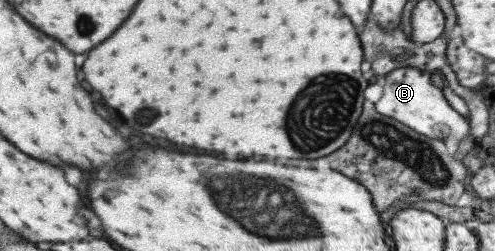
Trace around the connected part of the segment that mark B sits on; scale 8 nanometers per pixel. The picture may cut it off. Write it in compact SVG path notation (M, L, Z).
M399 67L389 71L384 76L382 97L373 106L375 111L386 117L396 119L398 123L410 127L420 135L442 140L448 138L457 142L470 133L469 122L464 116L458 115L445 101L440 88L430 83L430 73L415 67Z

